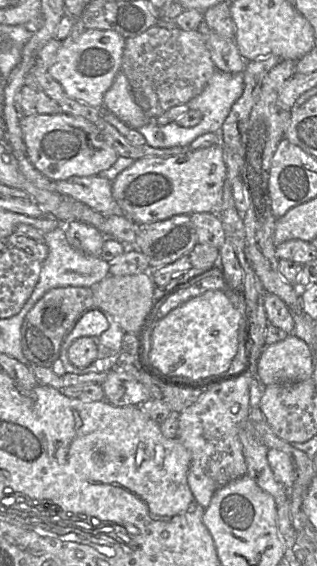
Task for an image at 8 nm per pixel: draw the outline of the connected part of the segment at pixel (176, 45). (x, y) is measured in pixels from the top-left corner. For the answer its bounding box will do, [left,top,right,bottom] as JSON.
[121,25,217,119]

